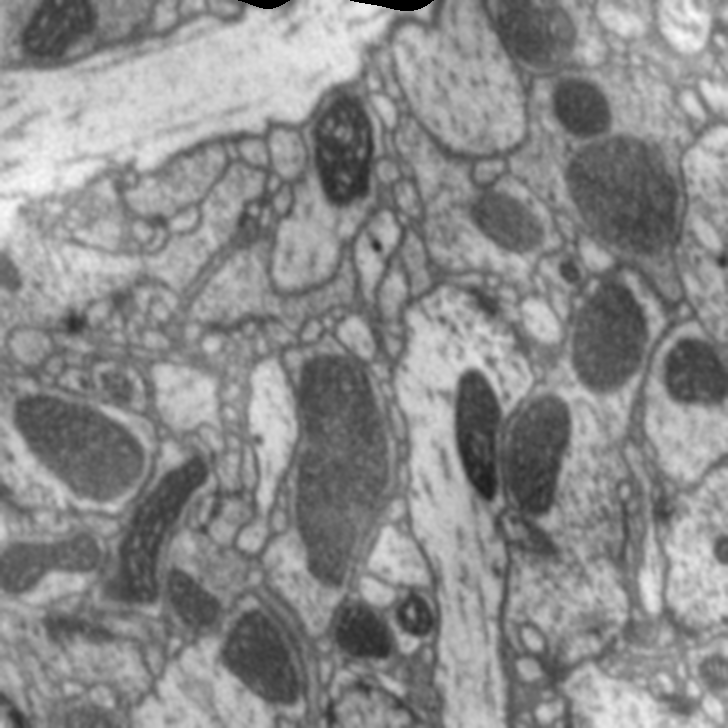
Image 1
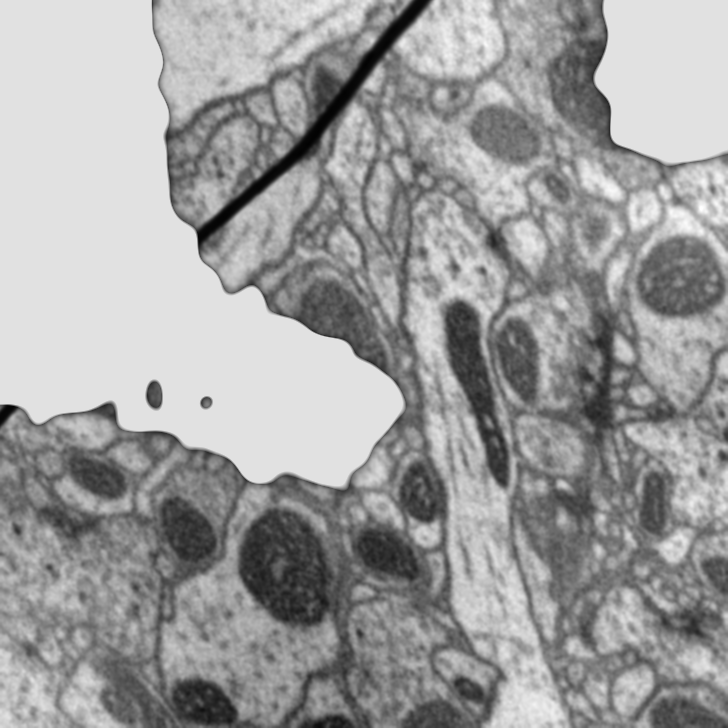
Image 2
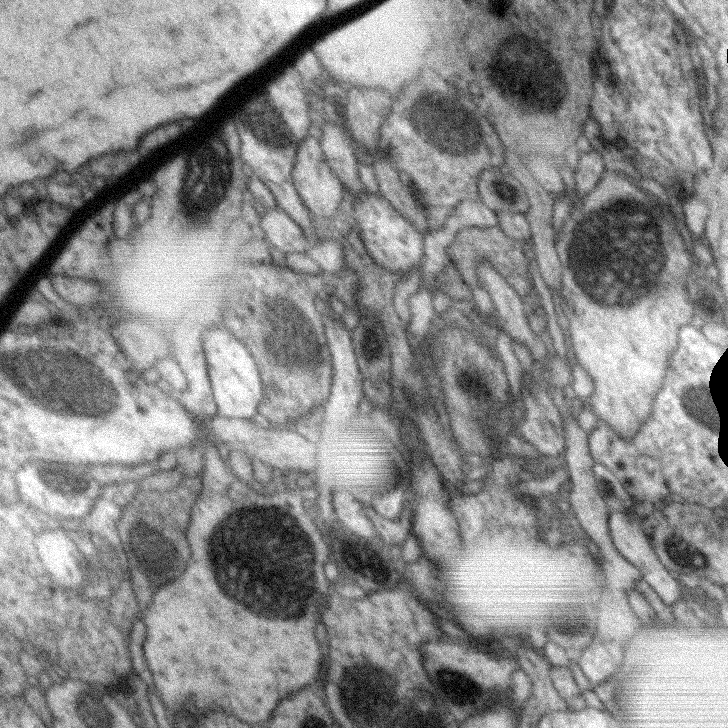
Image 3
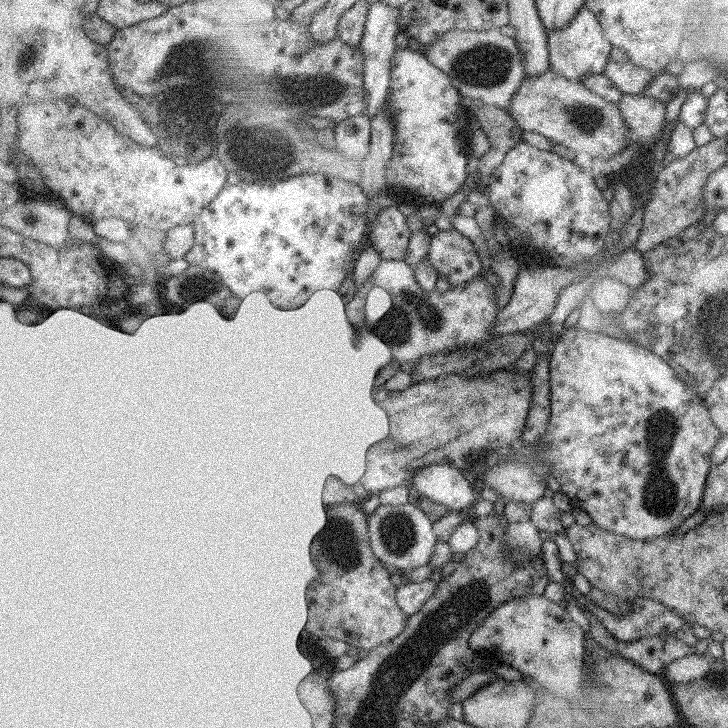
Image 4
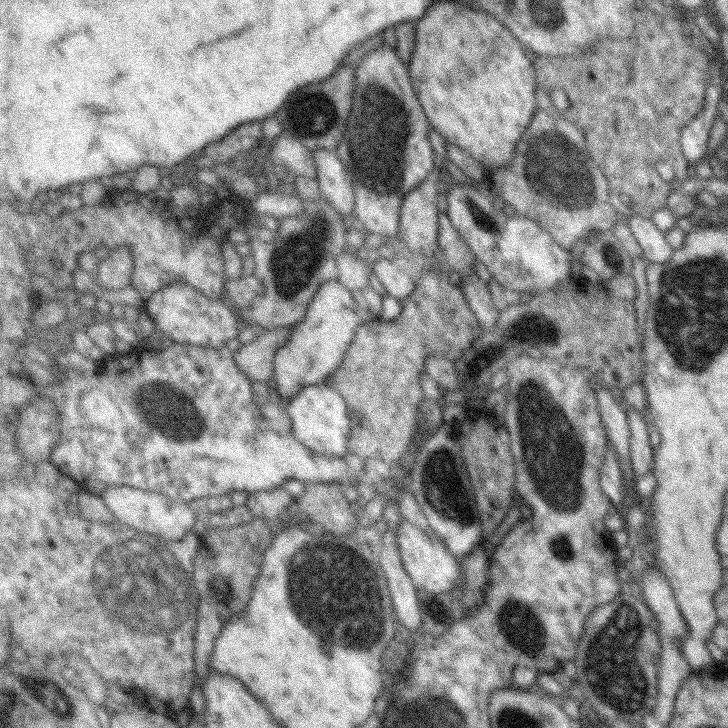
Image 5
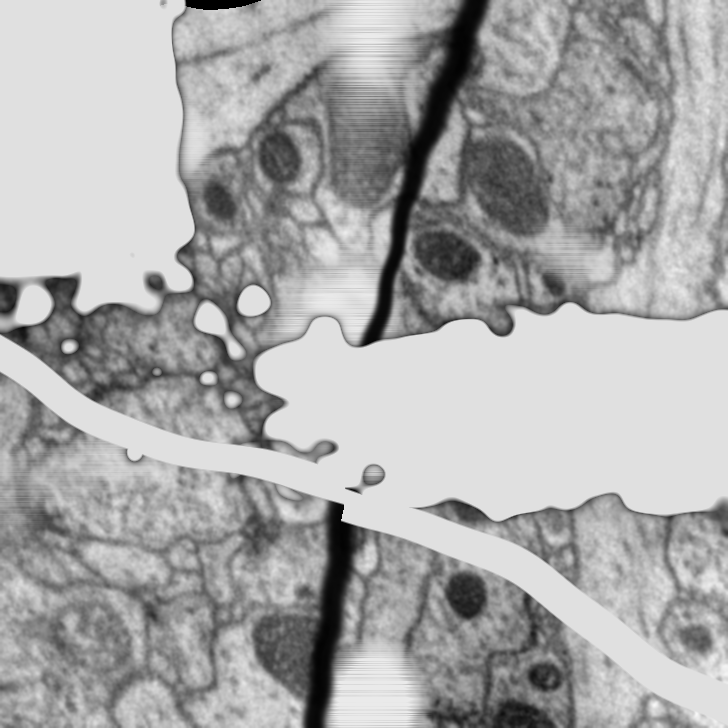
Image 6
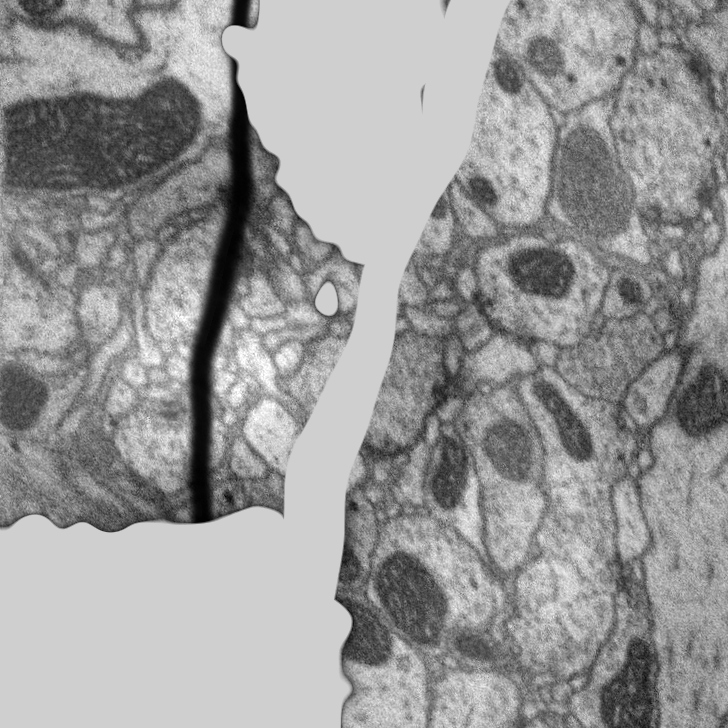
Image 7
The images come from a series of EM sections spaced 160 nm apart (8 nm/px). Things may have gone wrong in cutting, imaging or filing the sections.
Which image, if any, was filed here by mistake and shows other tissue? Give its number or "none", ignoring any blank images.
4

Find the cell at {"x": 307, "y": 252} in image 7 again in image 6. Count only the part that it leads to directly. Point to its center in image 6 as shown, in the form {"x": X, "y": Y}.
{"x": 321, "y": 243}

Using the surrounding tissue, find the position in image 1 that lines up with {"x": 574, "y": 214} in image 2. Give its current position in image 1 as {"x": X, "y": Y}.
{"x": 590, "y": 314}

